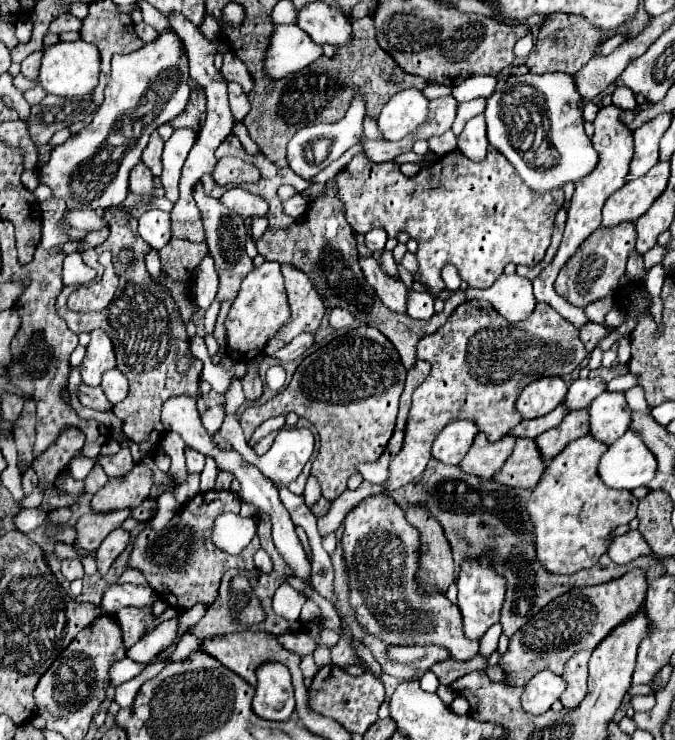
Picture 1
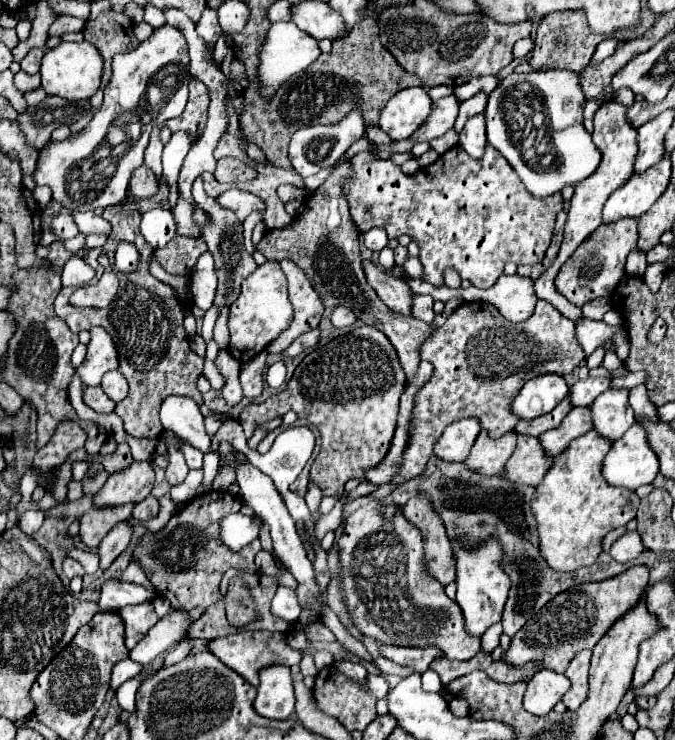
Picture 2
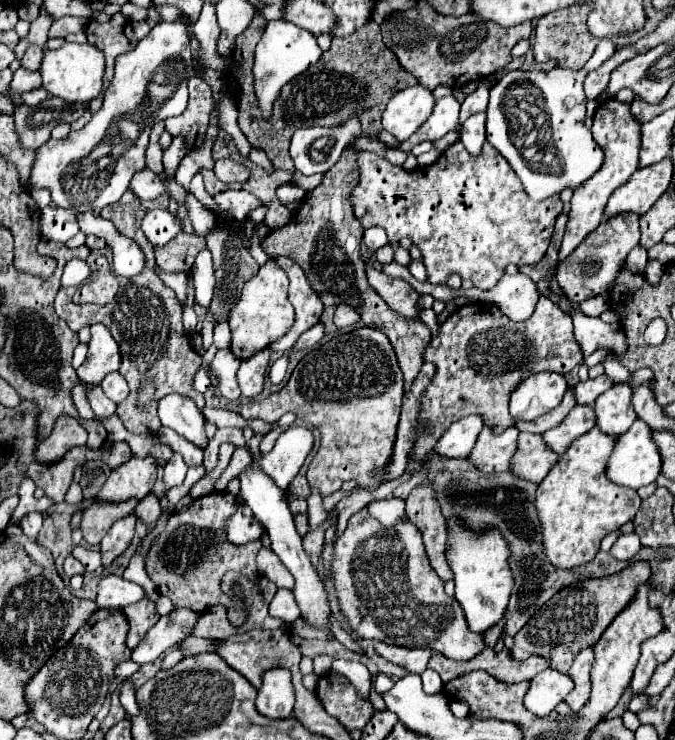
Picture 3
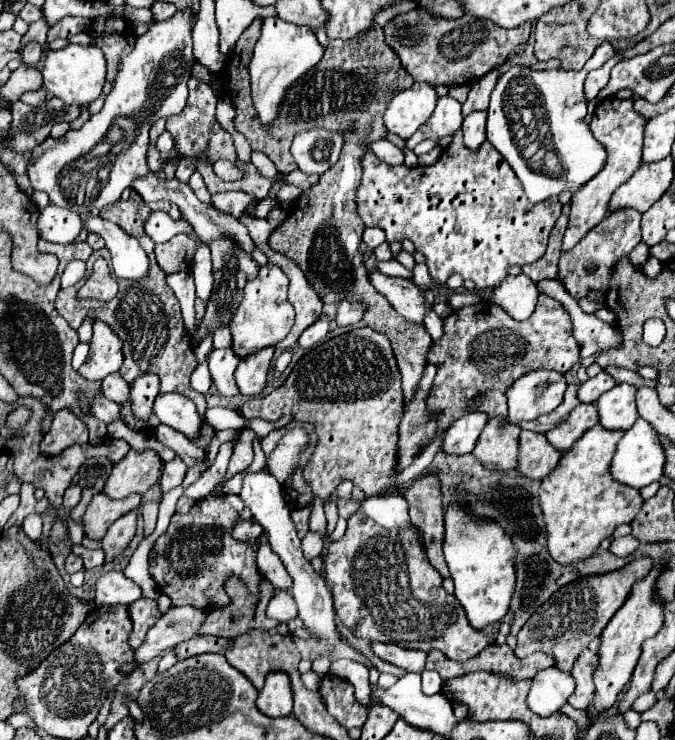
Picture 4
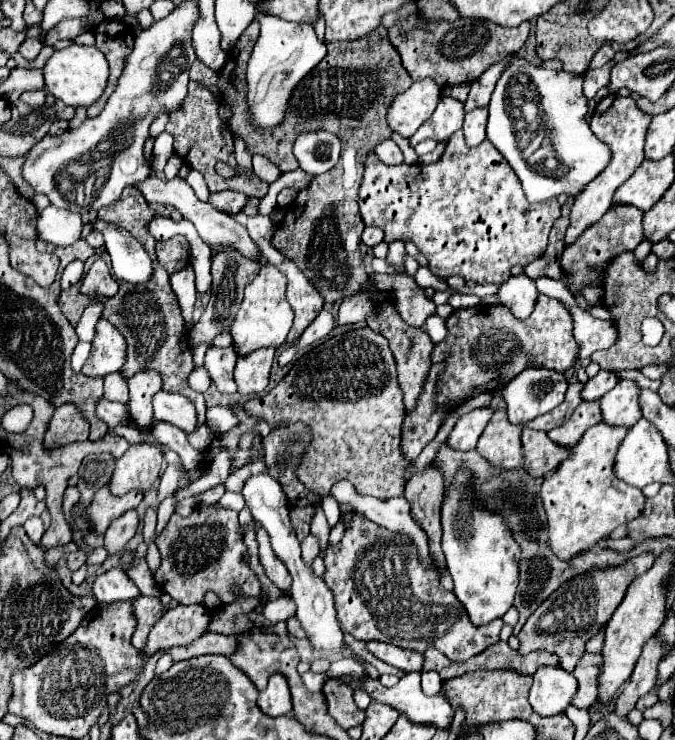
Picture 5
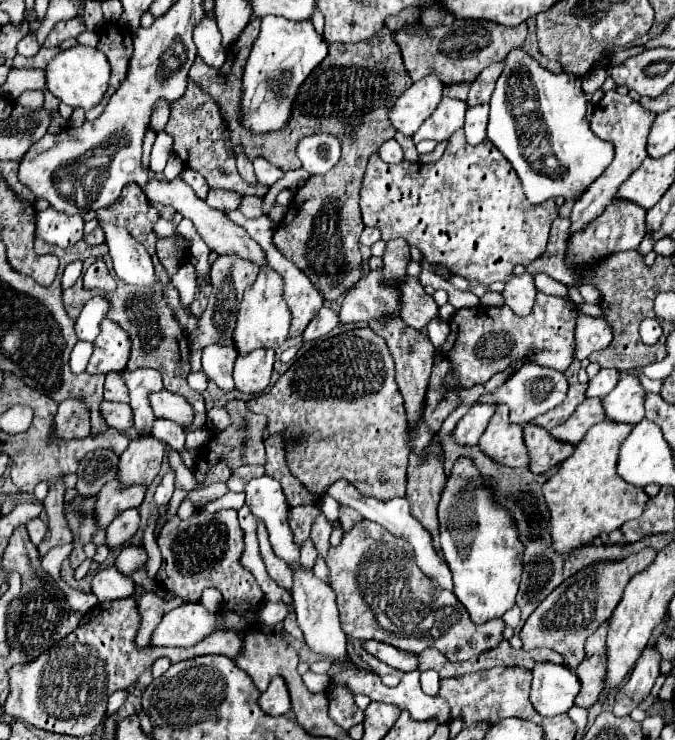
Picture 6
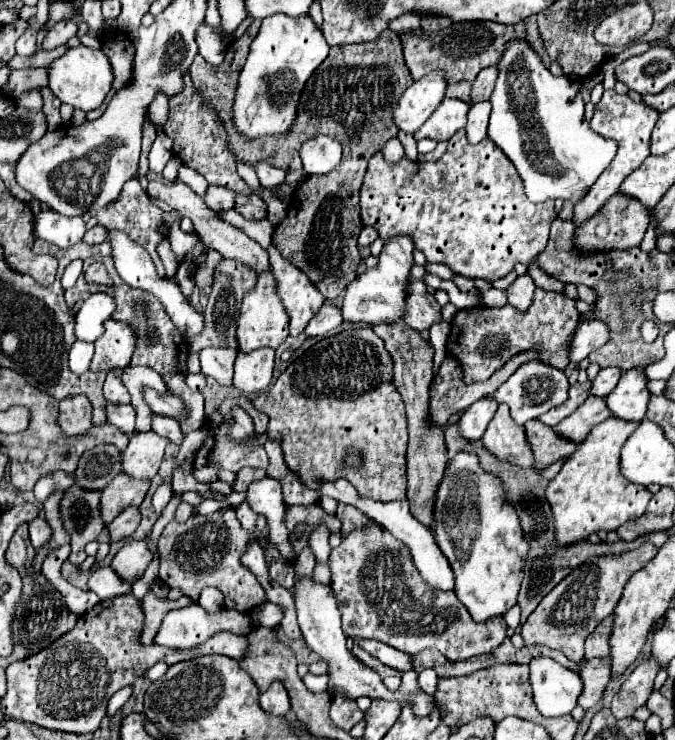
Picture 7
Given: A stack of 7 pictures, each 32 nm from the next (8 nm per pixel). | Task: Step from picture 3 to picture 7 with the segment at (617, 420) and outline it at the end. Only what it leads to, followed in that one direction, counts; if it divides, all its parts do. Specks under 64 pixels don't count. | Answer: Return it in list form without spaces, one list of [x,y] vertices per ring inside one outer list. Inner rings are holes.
[[[630,368],[622,374],[618,386],[606,396],[606,404],[616,418],[642,420],[652,392],[648,390],[644,368]]]

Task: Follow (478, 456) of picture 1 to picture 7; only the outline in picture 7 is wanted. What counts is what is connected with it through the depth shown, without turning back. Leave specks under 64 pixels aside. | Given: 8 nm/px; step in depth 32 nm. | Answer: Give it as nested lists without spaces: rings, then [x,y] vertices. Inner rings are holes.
[[[508,404],[498,406],[498,412],[494,414],[492,422],[488,424],[482,436],[482,442],[492,454],[500,456],[502,460],[508,460],[522,468],[536,470],[534,452],[526,438],[526,430],[524,426],[512,420]]]

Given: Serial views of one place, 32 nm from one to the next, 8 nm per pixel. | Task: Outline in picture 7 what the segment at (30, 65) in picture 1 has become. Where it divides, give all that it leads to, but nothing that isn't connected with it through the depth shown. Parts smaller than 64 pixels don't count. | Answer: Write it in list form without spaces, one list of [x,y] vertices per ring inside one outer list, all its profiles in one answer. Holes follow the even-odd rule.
[[[28,26],[24,30],[24,34],[16,42],[16,52],[20,56],[32,56],[34,50],[36,50],[36,28],[34,26]]]

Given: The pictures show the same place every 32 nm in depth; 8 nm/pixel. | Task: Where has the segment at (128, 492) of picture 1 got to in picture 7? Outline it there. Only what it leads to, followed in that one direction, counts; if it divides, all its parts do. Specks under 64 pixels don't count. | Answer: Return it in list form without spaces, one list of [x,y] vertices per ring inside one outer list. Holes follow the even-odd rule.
[[[134,432],[130,436],[130,444],[124,450],[122,470],[134,478],[154,478],[168,440],[158,436],[156,432]]]

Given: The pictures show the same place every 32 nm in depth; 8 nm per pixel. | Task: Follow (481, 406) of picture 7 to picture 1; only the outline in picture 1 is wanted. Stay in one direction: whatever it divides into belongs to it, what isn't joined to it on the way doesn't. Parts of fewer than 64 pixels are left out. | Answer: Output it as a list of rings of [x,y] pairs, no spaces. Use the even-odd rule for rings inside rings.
[[[456,420],[434,440],[432,456],[444,464],[460,464],[476,434],[478,426],[472,420]]]

